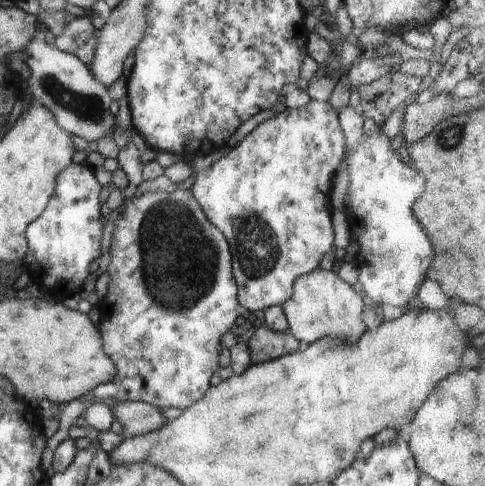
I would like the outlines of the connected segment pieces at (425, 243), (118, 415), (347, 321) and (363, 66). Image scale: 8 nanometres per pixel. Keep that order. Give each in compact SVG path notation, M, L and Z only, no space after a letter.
M351 105L343 106L339 110L339 123L342 125L345 145L349 152L346 157L348 167L345 170L350 176L350 212L346 216L351 239L360 244L360 251L354 261L354 267L359 275L358 286L378 308L383 304L409 307L411 298L428 278L428 270L434 262L434 248L412 214L412 204L424 192L424 178L418 170L414 170L415 166L412 163L404 160L404 156L400 156L400 152L396 151L396 144L392 144L392 139L383 135L382 130L370 136L366 135L362 129L361 115L359 109Z
M128 401L110 407L115 419L123 426L124 437L145 435L164 426L161 409L142 401Z
M315 268L314 271L296 280L294 292L286 303L281 305L287 317L292 334L300 343L312 344L324 337L344 338L356 342L366 331L362 317L364 302L354 292L354 287L340 280L330 269Z
M393 53L385 57L377 57L374 60L362 60L358 65L352 66L349 71L348 82L351 88L358 88L361 84L368 84L377 81L381 76L388 74L391 70L397 68L401 61Z

